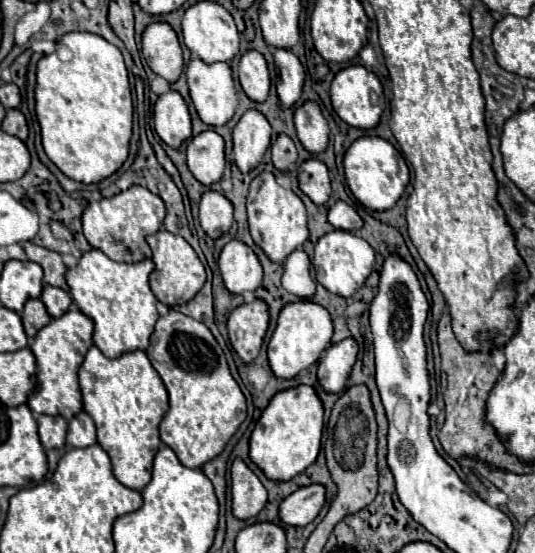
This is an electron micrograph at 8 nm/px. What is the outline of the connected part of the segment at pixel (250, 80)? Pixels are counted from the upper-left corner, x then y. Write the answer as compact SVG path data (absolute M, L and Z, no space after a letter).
M251 50L251 52L245 52L241 56L241 62L239 62L239 82L241 82L243 92L253 102L265 102L265 98L269 94L271 80L269 80L267 62L265 62L265 58L259 52Z

